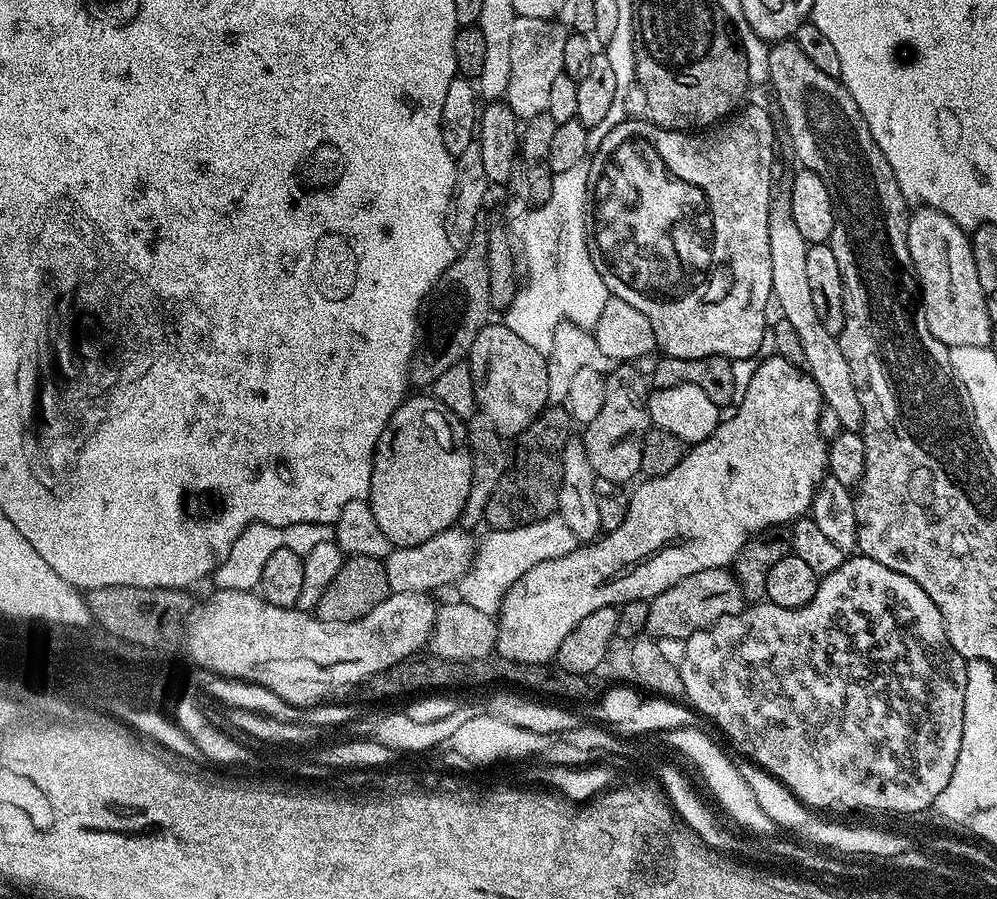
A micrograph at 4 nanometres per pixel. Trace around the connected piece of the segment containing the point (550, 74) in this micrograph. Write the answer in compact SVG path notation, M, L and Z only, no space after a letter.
M517 16L514 22L510 41L510 86L506 102L521 122L548 111L554 78L564 75L562 53L566 50L566 38L570 32L560 22L556 18L547 20L525 16Z

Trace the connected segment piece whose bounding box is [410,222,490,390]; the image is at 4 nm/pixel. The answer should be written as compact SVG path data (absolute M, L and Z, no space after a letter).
M477 223L472 232L470 246L453 259L450 267L436 279L436 284L424 301L418 317L419 347L412 354L410 380L417 389L427 389L438 374L455 364L467 361L470 346L478 338L478 330L489 323L490 274L486 262L488 245L488 224Z

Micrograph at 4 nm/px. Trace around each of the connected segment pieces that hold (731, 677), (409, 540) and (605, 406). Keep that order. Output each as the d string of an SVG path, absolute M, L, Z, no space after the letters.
M849 555L842 562L842 566L838 566L838 570L819 577L814 598L810 598L810 602L806 606L801 608L783 608L777 604L756 602L751 606L745 606L738 614L730 614L726 618L718 618L718 622L714 622L706 630L694 633L689 640L685 641L685 657L679 669L682 674L682 686L684 687L684 696L687 703L699 715L703 716L705 721L712 723L713 720L732 739L732 744L740 751L739 755L741 757L747 758L752 763L765 768L772 776L777 776L794 794L804 796L804 800L812 800L812 804L832 804L832 800L840 800L840 804L868 804L868 812L872 808L896 808L898 817L906 818L906 816L914 815L915 812L924 812L927 808L929 811L935 805L938 794L942 794L942 790L946 790L946 782L950 782L950 774L954 774L954 762L958 762L958 750L962 746L962 718L964 717L964 707L966 706L966 670L968 665L956 653L954 646L950 646L950 642L946 638L944 619L938 610L938 606L934 606L934 602L930 602L930 594L926 594L926 590L922 590L922 586L918 586L918 582L906 578L906 574L898 574L898 570L890 570L890 566L882 566L882 562L874 562L874 558L869 556Z
M409 395L398 406L378 442L372 459L370 490L366 497L368 505L374 510L374 519L393 548L418 546L418 542L426 542L434 538L434 534L442 534L442 530L453 527L464 513L472 485L472 455L465 421L448 415L431 395L416 395L420 396Z
M620 362L605 375L606 399L602 401L602 411L595 416L594 422L582 428L586 458L590 458L590 466L594 466L597 477L621 486L641 475L644 439L648 429L653 427L648 409L650 384L645 373L643 376L636 368L639 367L635 363Z

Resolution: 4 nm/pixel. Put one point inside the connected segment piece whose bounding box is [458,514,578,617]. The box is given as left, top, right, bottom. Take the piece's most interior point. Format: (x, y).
(503, 558)

